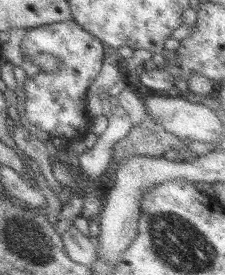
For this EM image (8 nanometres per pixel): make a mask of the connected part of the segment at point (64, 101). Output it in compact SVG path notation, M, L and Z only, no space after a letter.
M66 20L25 30L19 43L19 50L24 60L44 53L57 59L59 66L53 72L39 71L26 79L22 86L18 112L25 116L31 128L55 134L66 140L67 144L81 140L89 131L90 116L86 111L86 97L92 78L97 76L102 67L103 43L87 34L87 31L77 26L73 20Z

